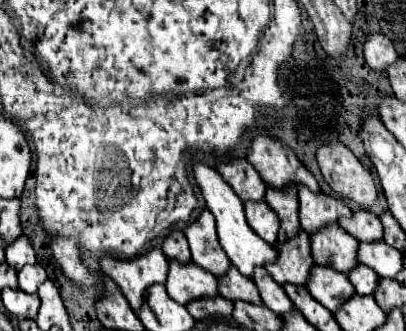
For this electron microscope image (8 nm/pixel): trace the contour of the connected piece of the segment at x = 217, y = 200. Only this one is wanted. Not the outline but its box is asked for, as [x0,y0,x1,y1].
[193,163,277,277]

